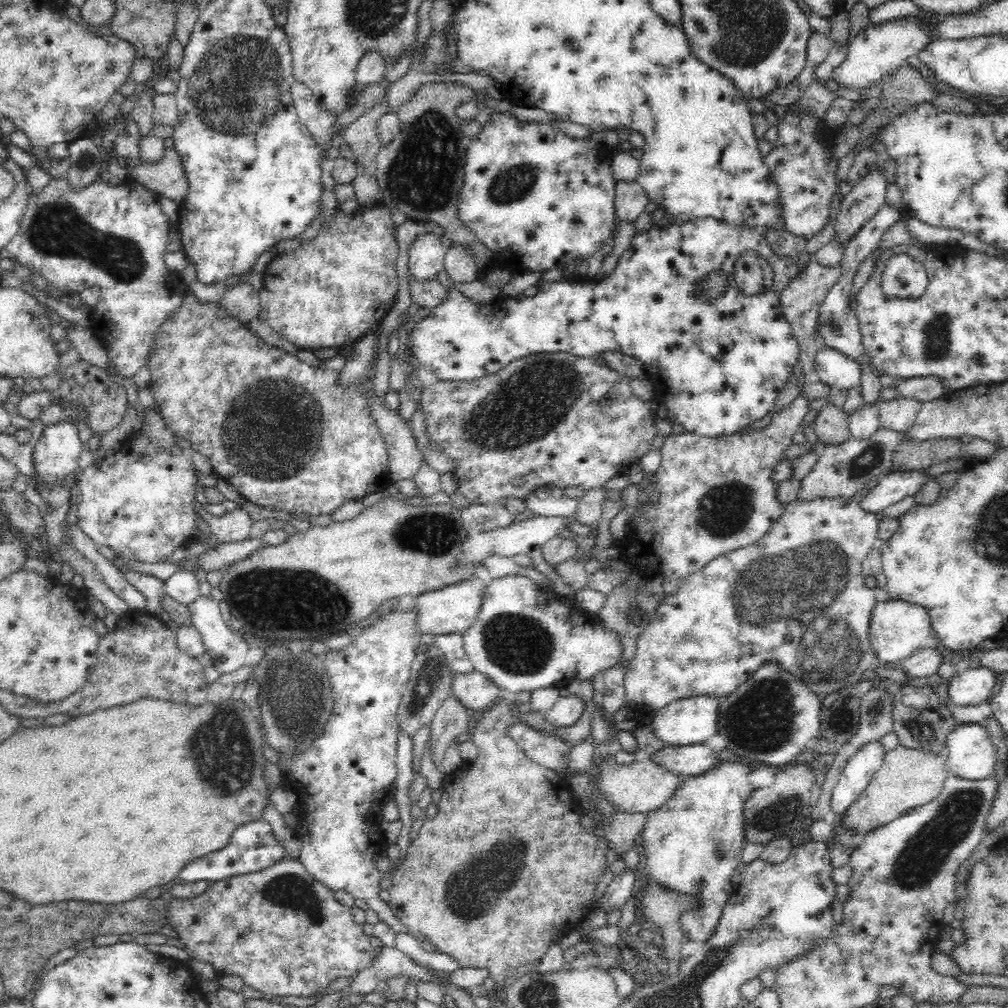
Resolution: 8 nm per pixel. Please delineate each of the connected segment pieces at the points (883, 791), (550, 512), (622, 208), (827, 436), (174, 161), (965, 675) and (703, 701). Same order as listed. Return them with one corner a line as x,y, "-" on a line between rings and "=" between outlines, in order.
896,745
895,749
885,752
884,764
860,796
842,812
836,827
848,829
862,838
913,808
932,802
940,796
947,777
946,761
938,753
922,753
922,750
=
540,487
524,499
527,509
546,518
570,519
577,510
577,500
569,498
564,489
=
634,180
615,181
615,211
617,218
622,221
634,221
649,204
644,189
=
827,403
814,417
812,428
820,444
840,445
851,438
847,414
=
168,150
157,163
140,162
133,170
128,171
128,176
144,185
148,190
156,193
159,197
166,197
182,204
188,194
188,183
181,156
176,150
=
979,667
956,672
947,685
948,700
956,706
976,706
992,697
996,676
992,670
=
695,696
680,699
653,713
648,726
663,744
675,747
687,747
702,744
710,736
717,734
718,698
712,696

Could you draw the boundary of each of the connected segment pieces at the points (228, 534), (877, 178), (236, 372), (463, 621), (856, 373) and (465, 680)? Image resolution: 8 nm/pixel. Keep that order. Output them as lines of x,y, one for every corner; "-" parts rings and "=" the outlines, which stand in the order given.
242,507
220,517
203,514
203,519
219,543
238,542
249,538
254,520
=
877,166
854,186
847,188
841,209
837,215
835,238
838,244
846,244
866,220
874,216
884,205
889,182
884,177
881,166
=
194,295
183,297
183,303
179,309
159,328
155,340
149,350
150,372
152,382
149,385
154,394
156,408
164,417
176,438
182,439
191,445
194,451
205,456
214,467
215,474
227,480
245,500
255,505
272,508
274,511
282,511
285,514
294,514
300,517
332,515
345,504
347,500
354,500
372,494
372,492
384,492
391,484
389,475
389,456
386,444
377,428
376,421
370,415
367,398
361,392
359,384
355,381
348,386
337,384
339,372
328,369
311,368
302,362
297,356
292,356
276,347
269,347
259,336
250,332
245,324
238,318
230,315
220,304
202,304
196,301
=
476,576
448,584
444,588
428,591
415,597
409,607
415,608
421,634
434,634
436,637
452,632
465,633
479,615
483,596
489,583
=
828,348
820,349
815,362
815,373
833,390
861,388
862,367
845,353
=
473,670
466,674
453,673
452,695
473,715
488,708
501,694
492,679
488,679
481,672

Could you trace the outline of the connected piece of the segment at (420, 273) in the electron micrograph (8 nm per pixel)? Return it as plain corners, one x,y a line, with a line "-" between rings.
434,233
417,237
410,247
408,274
418,283
436,280
439,272
445,269
445,252
447,250

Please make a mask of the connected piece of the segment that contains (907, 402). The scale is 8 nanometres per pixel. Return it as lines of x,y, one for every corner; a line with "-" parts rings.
899,397
897,400
880,401
877,404
879,425
882,430
906,433
916,420
923,406
918,400

